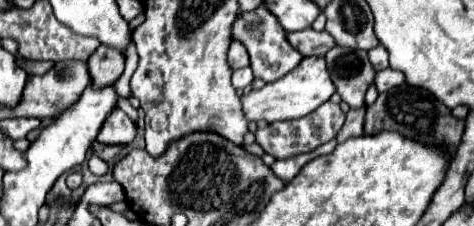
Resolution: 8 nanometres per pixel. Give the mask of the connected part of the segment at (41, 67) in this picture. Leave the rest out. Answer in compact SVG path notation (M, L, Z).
M17 56L17 64L23 64L25 72L31 76L31 74L47 74L55 64L53 62L33 62L31 64L25 64L25 60L21 60L21 56Z

